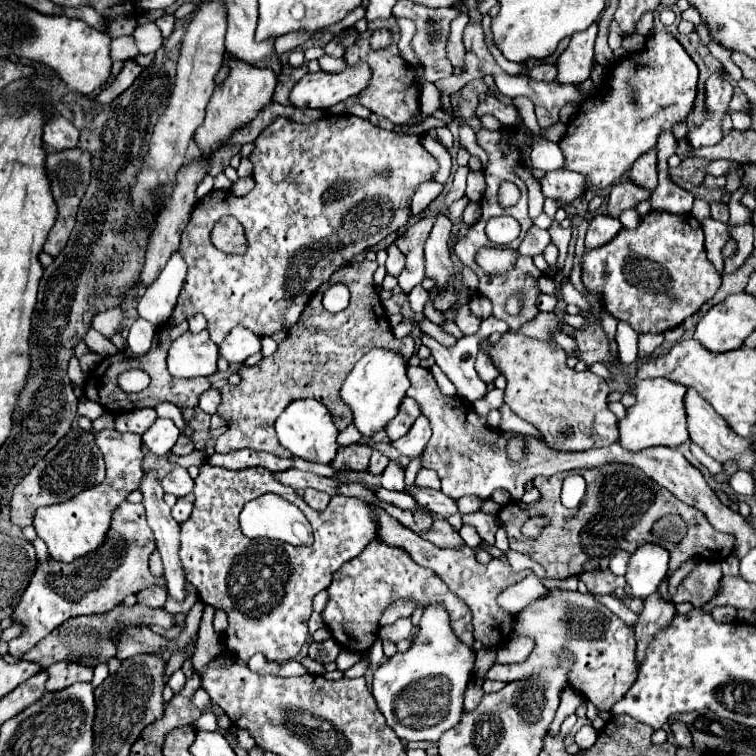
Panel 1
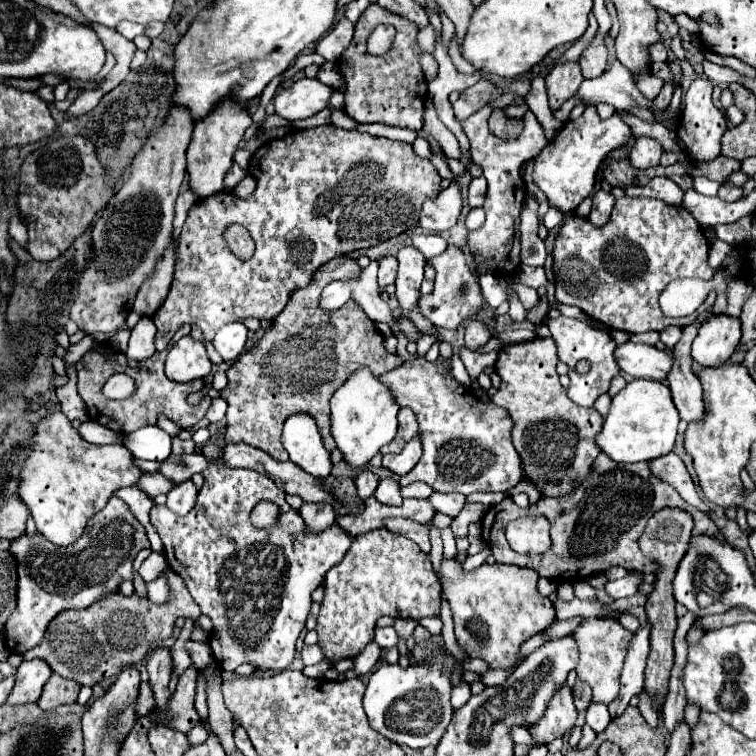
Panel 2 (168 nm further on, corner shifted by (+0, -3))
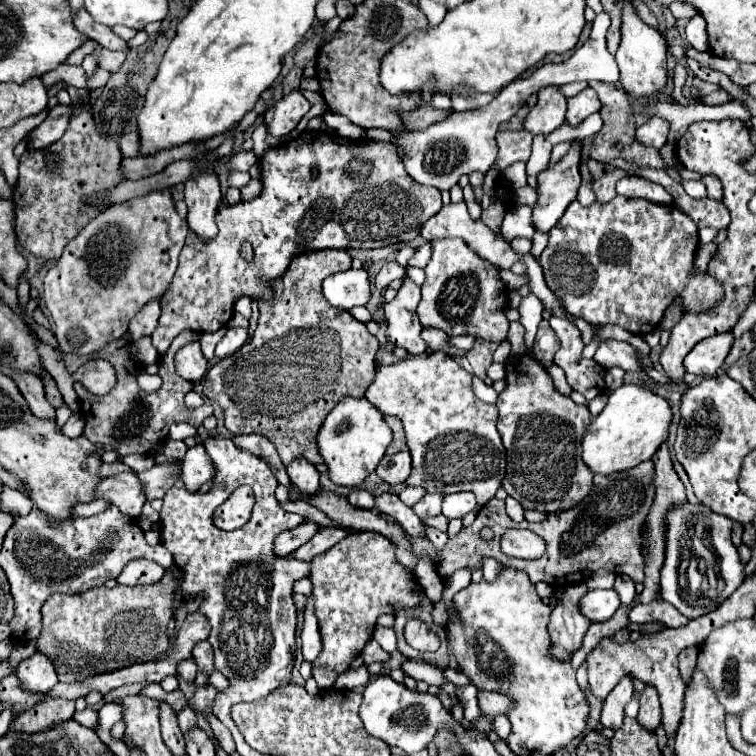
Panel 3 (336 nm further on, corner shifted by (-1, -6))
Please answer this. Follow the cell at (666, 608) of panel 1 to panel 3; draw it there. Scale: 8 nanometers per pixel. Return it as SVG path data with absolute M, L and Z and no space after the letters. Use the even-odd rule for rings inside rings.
M626 674L604 700L604 708L600 716L600 722L604 728L616 730L618 726L622 726L624 706L630 702L630 698L632 698L632 678Z

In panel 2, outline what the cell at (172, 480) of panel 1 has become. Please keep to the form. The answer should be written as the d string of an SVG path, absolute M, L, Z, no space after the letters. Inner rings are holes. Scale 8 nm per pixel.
M143 473L137 487L143 489L149 497L157 497L157 495L167 495L175 487L175 483L163 477L161 473Z

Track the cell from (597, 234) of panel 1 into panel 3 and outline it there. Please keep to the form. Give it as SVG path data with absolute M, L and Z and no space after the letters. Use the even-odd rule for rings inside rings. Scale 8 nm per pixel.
M606 168L602 178L594 180L594 192L596 192L596 202L610 202L614 196L616 196L616 182L620 178L624 178L626 172L624 170L612 170L612 168Z

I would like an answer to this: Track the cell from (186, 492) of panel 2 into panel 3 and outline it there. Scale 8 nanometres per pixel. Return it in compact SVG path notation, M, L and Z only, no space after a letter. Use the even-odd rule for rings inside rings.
M202 444L190 448L182 458L182 480L190 492L198 492L198 488L204 482L212 480L214 474L216 474L214 462L210 462L210 456L206 454Z

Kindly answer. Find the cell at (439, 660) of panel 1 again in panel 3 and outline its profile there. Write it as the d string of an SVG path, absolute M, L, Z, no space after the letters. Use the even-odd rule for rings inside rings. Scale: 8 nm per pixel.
M378 676L366 684L360 704L360 720L364 722L364 728L370 736L380 738L388 746L396 746L406 754L424 750L434 734L444 726L452 726L454 732L460 732L462 728L454 722L452 714L444 710L442 702L436 696L428 692L410 692L406 686L394 682L390 676Z

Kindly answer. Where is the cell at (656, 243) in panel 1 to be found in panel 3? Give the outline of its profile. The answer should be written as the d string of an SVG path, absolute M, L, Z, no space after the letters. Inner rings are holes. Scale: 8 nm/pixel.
M616 196L612 202L608 204L598 204L594 202L592 206L582 206L578 200L574 200L568 208L566 208L566 214L556 222L556 226L548 232L548 246L544 248L544 252L540 254L538 262L544 270L544 278L546 278L546 284L550 290L554 290L554 294L564 302L566 310L574 316L580 316L584 318L586 322L592 322L596 326L604 326L604 324L618 324L622 328L626 328L628 332L632 334L638 334L638 336L644 336L648 332L652 332L658 322L662 320L664 316L664 310L672 304L672 300L676 296L682 296L684 300L684 312L686 310L694 310L694 312L704 312L706 308L712 308L716 304L722 302L722 286L716 278L710 278L706 274L696 274L696 276L690 276L692 272L692 260L694 260L694 252L698 248L698 226L682 212L678 210L678 206L674 204L654 204L654 202L648 202L648 200L642 200L642 198L624 198L624 196Z

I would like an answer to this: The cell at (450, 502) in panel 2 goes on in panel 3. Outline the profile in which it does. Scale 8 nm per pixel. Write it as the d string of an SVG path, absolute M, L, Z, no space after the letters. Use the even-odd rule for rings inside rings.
M458 492L458 494L448 494L444 496L442 504L442 514L446 518L462 518L470 510L476 508L476 498L470 492Z

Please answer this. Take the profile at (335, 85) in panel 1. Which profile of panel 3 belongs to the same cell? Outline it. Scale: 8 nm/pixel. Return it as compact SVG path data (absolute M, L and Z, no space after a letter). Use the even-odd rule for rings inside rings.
M294 90L280 98L272 108L264 112L264 124L266 132L274 138L282 138L288 132L292 132L302 116L310 110L310 102L300 94L300 90Z

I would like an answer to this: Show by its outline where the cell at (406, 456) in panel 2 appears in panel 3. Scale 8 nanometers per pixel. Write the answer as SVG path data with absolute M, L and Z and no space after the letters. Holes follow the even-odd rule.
M398 452L394 456L384 456L376 468L376 474L390 486L404 484L410 476L410 454Z

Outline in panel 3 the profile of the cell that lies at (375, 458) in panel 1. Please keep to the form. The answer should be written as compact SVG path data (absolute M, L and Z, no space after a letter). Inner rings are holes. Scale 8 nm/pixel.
M352 490L352 494L348 496L348 502L352 506L356 506L356 508L374 510L374 496L370 492L366 492L366 490Z

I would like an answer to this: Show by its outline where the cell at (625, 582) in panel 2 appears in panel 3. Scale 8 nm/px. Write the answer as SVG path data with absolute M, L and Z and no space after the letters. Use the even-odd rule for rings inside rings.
M588 590L580 598L580 612L590 622L610 620L618 608L620 608L620 598L616 590Z

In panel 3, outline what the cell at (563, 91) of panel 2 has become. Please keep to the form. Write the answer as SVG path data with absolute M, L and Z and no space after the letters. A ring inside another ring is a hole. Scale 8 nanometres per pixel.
M548 86L538 92L538 102L524 118L522 128L528 130L532 136L550 134L560 124L564 124L566 120L564 114L566 114L566 96L558 88Z

